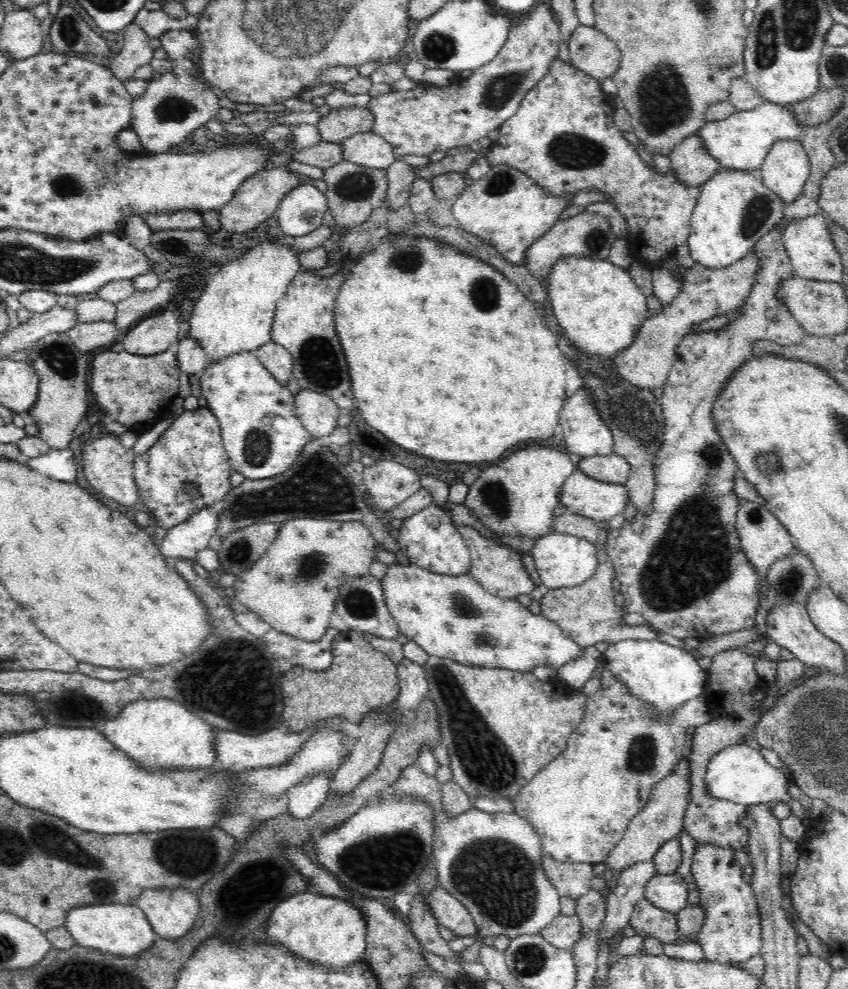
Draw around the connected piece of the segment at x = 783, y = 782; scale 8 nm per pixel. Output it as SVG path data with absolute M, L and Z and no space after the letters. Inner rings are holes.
M745 743L728 746L728 748L716 752L708 762L704 781L706 781L706 791L716 798L748 806L766 804L766 802L772 804L783 802L804 820L804 808L798 800L794 800L794 797L790 795L789 780L786 775L779 768L770 766L759 750L751 748Z

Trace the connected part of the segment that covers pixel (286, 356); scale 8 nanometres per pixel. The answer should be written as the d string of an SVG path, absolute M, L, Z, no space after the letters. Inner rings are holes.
M271 340L255 350L254 354L280 385L286 387L289 384L293 375L294 360L287 348Z

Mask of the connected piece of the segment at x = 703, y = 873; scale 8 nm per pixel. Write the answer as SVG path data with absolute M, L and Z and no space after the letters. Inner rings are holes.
M696 841L691 874L700 892L699 905L706 912L704 925L696 941L708 961L734 964L760 954L760 911L752 887L743 878L743 868L736 864L735 851Z

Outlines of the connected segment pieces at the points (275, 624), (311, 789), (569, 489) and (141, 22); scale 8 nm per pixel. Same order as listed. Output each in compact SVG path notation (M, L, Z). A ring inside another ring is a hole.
M296 518L280 524L276 540L268 547L251 569L244 571L233 583L229 599L240 602L248 611L255 612L274 630L289 634L308 642L320 640L330 627L335 612L335 600L341 584L348 577L359 577L369 573L370 563L378 561L377 546L372 533L363 522L352 520L338 522L319 518Z
M308 775L296 786L287 790L288 813L296 818L308 818L314 814L328 797L333 777Z
M580 469L575 471L564 481L560 492L560 506L566 507L568 512L579 514L593 521L610 520L616 514L623 514L628 497L628 488L624 484L612 484L610 482L600 482L595 478L590 478Z
M147 8L140 9L134 23L142 28L149 38L159 38L164 32L170 30L196 30L200 22L200 14L188 16L188 18L172 19L166 12L161 10L148 10Z

